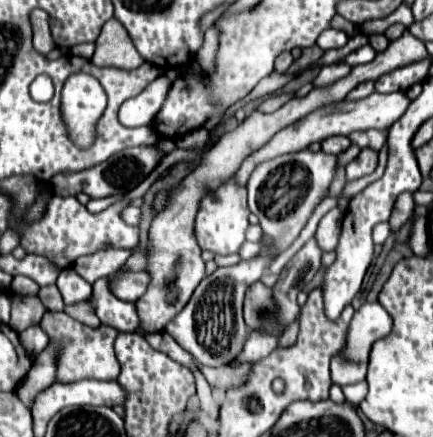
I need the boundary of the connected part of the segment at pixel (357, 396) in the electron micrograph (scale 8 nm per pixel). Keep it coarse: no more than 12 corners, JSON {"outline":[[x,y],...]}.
{"outline":[[366,381],[342,387],[346,399],[358,405],[366,397]]}

